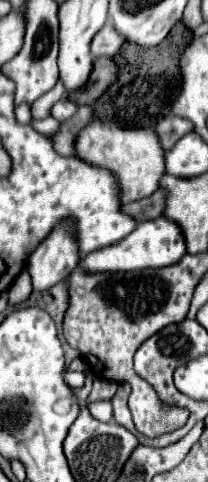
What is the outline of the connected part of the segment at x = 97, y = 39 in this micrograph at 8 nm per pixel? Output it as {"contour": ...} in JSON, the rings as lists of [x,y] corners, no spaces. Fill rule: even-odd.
{"contour":[[[106,23],[92,39],[90,45],[90,53],[94,57],[114,57],[116,51],[120,51],[120,47],[124,45],[124,39],[116,33],[116,29],[112,29],[110,23]]]}

